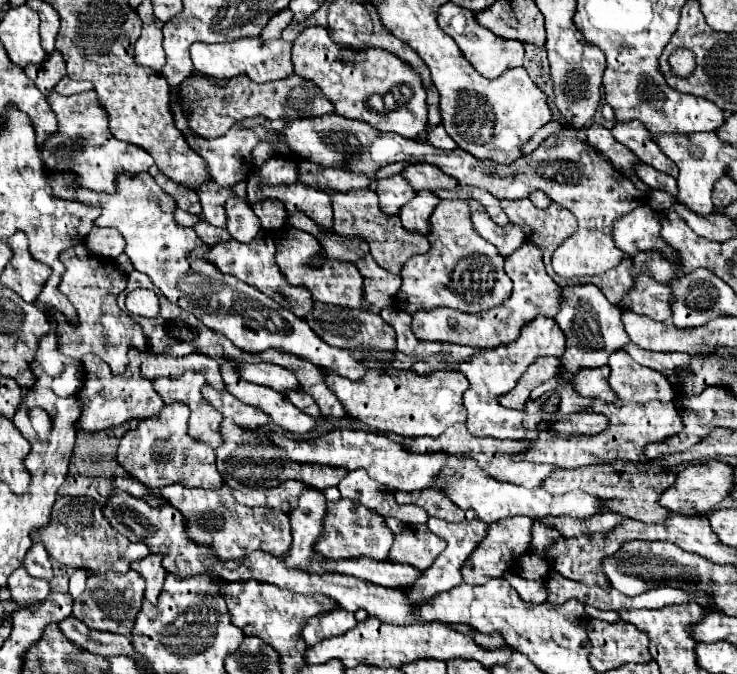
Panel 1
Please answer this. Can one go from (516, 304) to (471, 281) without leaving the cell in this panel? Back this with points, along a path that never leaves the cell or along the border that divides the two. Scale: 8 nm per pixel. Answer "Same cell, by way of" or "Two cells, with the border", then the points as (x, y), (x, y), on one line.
Two cells, with the border (425, 310), (433, 310), (445, 306), (462, 312), (476, 313), (499, 306), (510, 297), (513, 290), (513, 282), (504, 270), (506, 257)

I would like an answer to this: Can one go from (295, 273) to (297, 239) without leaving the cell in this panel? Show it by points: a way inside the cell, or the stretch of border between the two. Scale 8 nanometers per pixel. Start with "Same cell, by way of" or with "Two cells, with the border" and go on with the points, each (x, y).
Same cell, by way of (293, 256)

